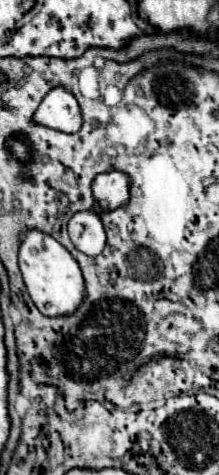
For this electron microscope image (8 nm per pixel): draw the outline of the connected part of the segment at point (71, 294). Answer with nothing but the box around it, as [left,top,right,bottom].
[19,229,85,317]

